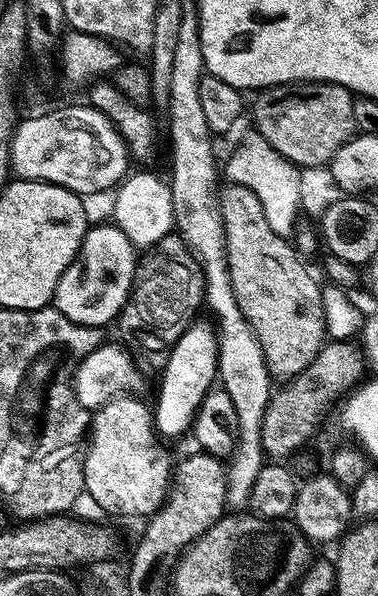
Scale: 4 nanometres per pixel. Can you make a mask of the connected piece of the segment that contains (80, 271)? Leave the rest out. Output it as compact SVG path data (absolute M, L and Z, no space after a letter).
M115 223L93 224L84 236L78 255L66 267L56 288L54 308L62 311L66 319L79 325L107 326L107 321L115 322L120 310L128 302L132 283L136 279L138 249L131 239Z

